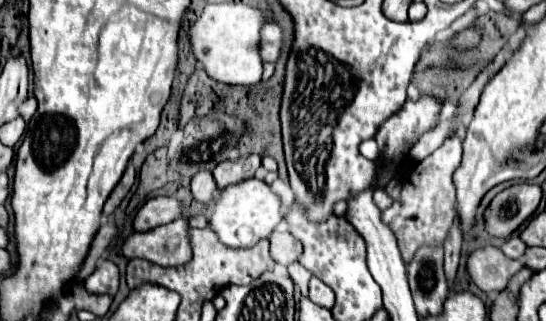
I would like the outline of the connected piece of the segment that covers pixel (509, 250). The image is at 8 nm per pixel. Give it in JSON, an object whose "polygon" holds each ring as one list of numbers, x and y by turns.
{"polygon":[[512,235,504,245,502,245,502,251,504,251,504,255,508,255,510,259,518,259,518,261,522,261,522,255,526,253,526,243,522,243,522,239,520,239,520,235]]}

